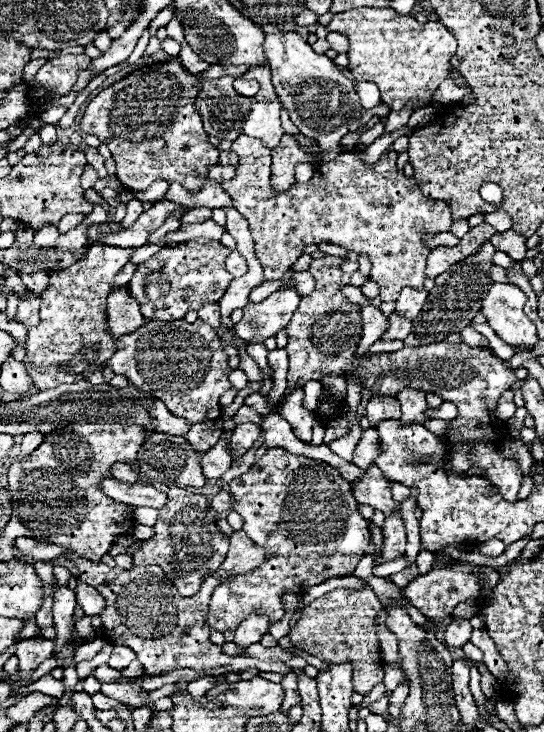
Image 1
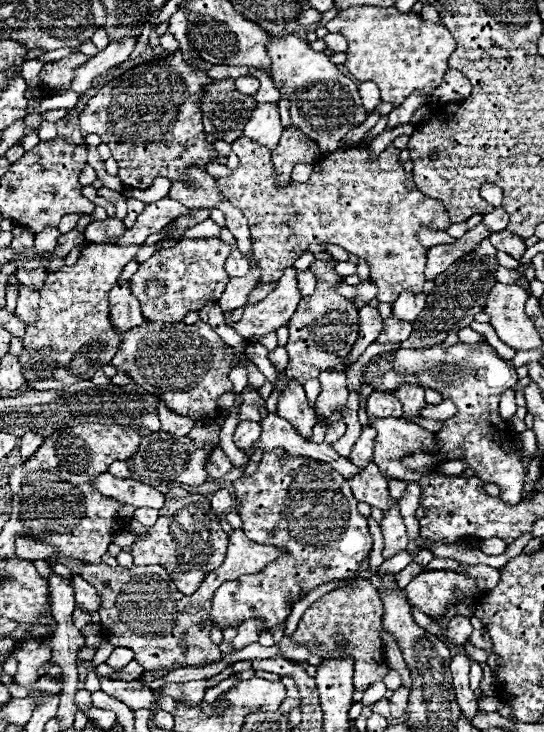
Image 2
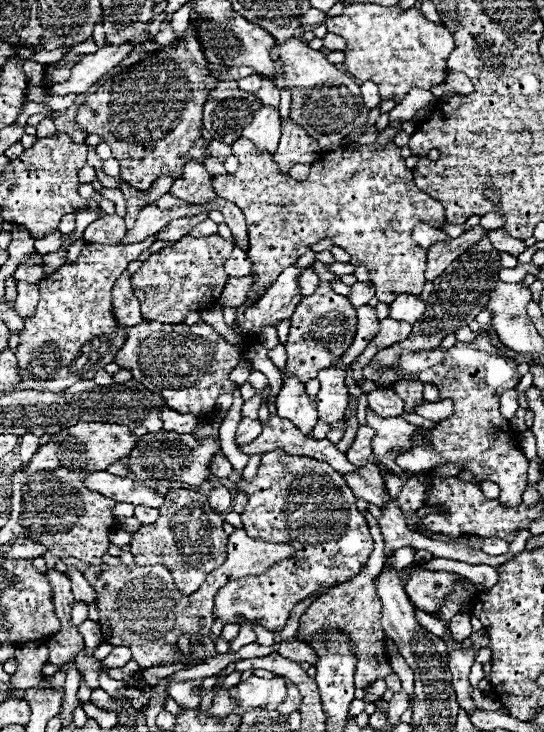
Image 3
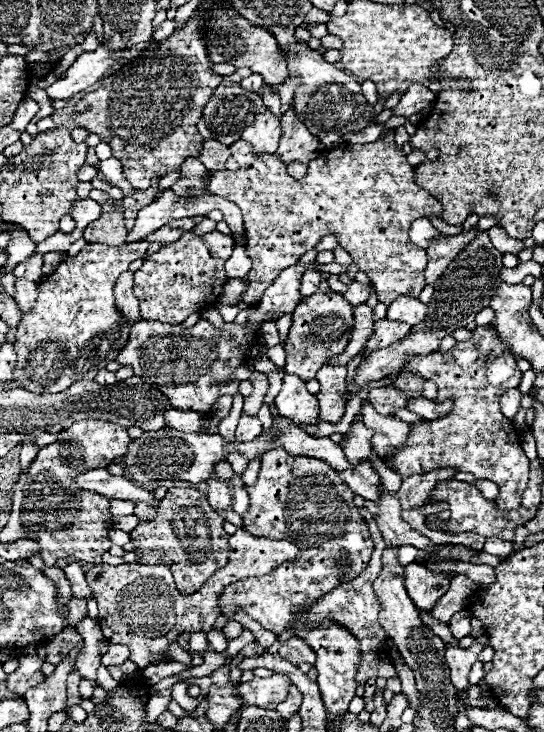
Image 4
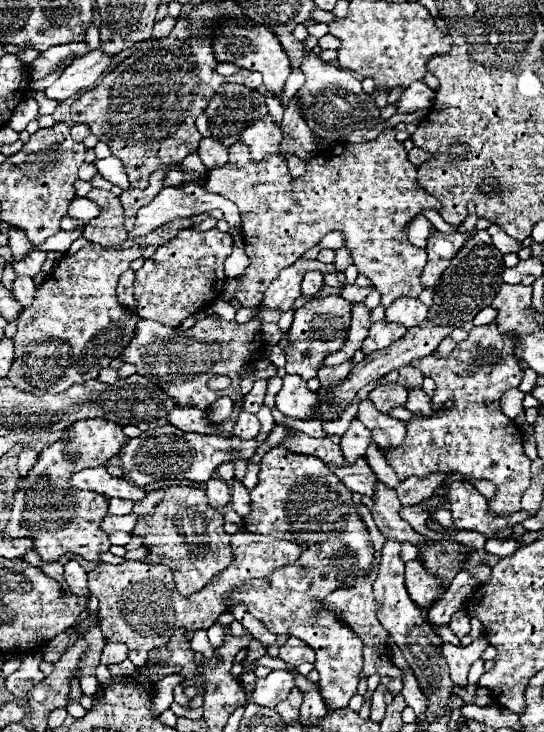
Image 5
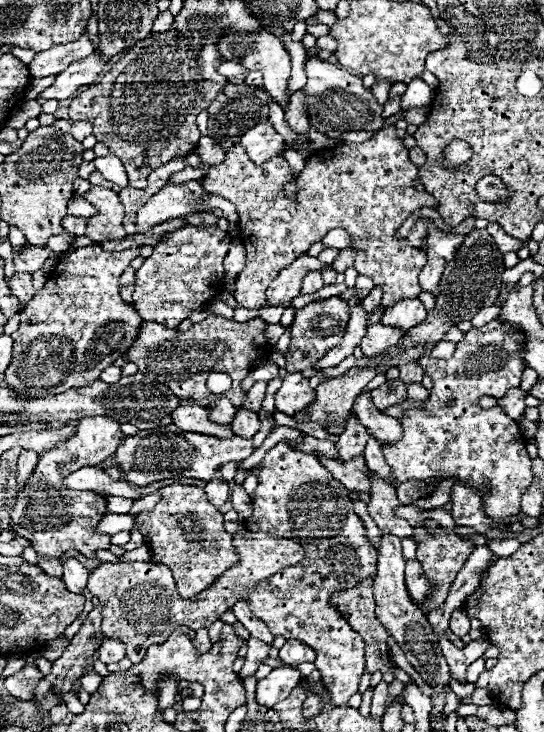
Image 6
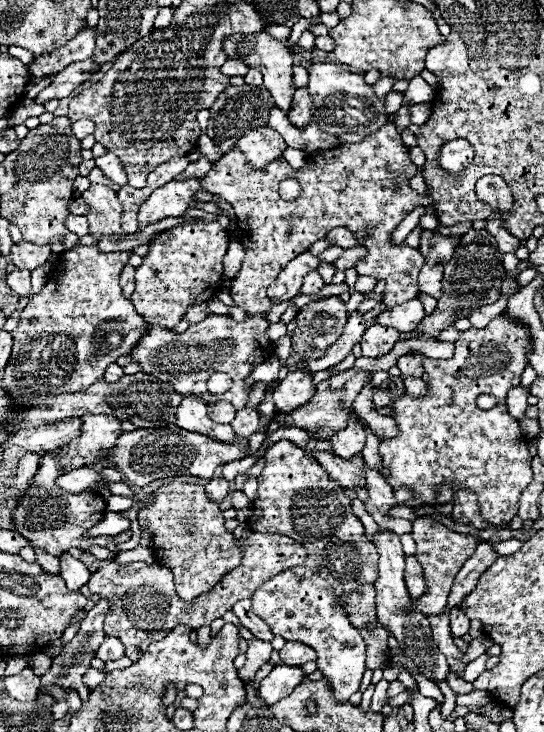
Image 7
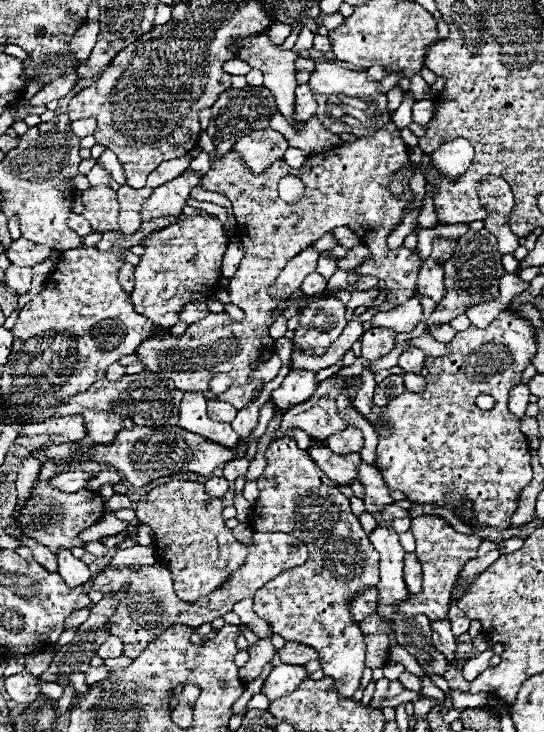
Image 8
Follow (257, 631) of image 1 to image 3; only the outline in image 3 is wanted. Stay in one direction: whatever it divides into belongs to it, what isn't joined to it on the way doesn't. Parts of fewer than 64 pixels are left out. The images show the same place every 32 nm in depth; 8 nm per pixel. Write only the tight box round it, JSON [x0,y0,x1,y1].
[230,626,256,652]

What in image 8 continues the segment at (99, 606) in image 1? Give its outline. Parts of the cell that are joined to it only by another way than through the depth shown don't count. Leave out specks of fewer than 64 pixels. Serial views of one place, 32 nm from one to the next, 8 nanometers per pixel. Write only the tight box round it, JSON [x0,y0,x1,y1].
[56,548,92,588]

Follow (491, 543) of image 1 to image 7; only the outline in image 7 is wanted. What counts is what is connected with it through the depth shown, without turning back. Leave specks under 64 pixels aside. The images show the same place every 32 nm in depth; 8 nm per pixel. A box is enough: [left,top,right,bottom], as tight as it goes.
[494,538,522,556]

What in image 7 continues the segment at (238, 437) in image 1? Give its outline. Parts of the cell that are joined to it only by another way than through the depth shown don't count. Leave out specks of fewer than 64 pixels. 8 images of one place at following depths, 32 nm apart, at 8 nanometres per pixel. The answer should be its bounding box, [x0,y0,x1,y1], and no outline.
[230,408,260,438]

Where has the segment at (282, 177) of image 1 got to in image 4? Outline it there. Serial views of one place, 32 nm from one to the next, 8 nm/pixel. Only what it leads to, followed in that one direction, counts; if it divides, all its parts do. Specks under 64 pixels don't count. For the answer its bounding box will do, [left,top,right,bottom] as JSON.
[276,108,320,164]

